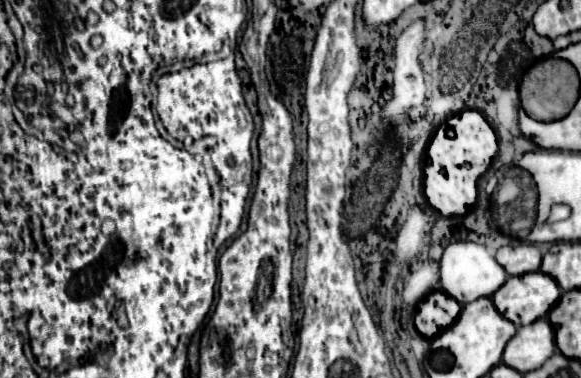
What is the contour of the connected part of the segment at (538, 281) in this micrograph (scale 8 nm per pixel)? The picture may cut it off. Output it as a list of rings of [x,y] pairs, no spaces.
[[[543,272],[511,276],[495,294],[495,308],[513,324],[525,326],[545,318],[561,298],[559,284]]]

